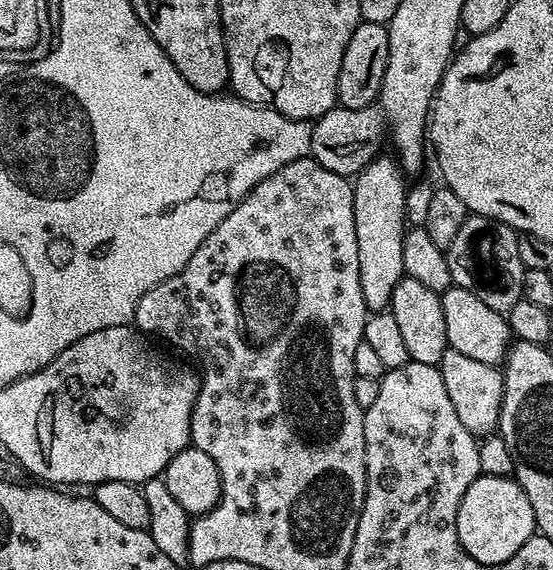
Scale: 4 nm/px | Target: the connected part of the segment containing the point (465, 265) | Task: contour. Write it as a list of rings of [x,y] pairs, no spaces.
[[[468,215],[457,231],[457,239],[445,250],[450,280],[465,291],[473,291],[493,311],[508,314],[523,296],[523,264],[517,251],[520,234],[492,217]]]

